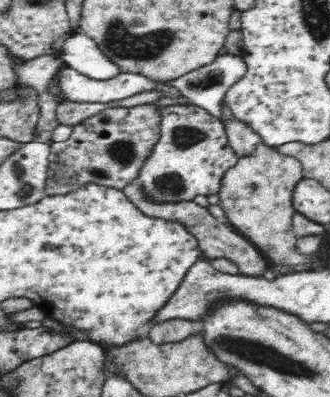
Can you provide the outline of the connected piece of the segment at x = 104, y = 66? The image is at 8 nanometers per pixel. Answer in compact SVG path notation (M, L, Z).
M74 32L60 44L60 58L92 80L112 80L122 74L120 66L100 50L98 42L82 32Z

